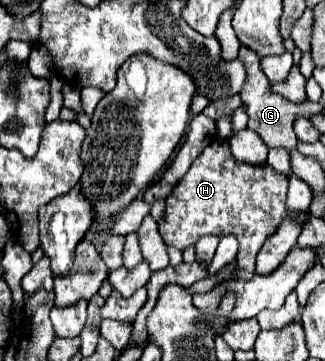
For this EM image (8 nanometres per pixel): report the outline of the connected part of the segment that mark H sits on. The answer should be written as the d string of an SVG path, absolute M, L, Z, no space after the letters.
M213 142L193 162L185 178L177 182L173 194L167 198L165 222L159 232L167 244L183 250L203 234L235 234L239 240L237 254L237 276L249 280L255 272L255 256L263 242L277 230L281 218L287 216L285 174L275 172L271 166L249 166L231 158L227 142Z

